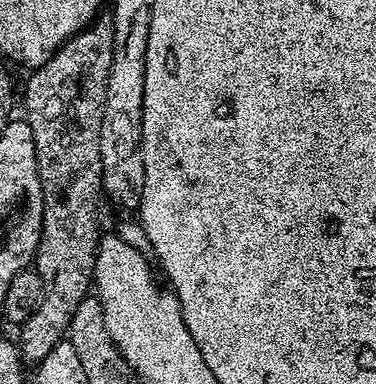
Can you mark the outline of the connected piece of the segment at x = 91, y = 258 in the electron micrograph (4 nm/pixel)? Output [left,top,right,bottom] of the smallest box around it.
[17,16,113,364]

